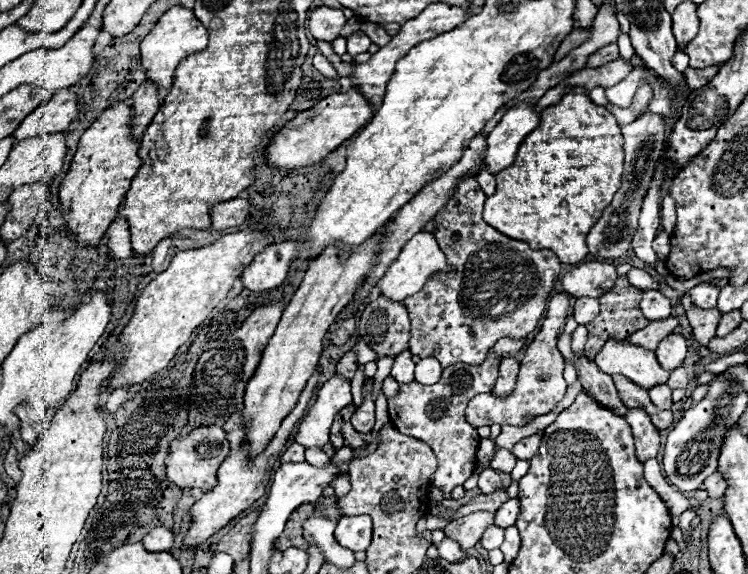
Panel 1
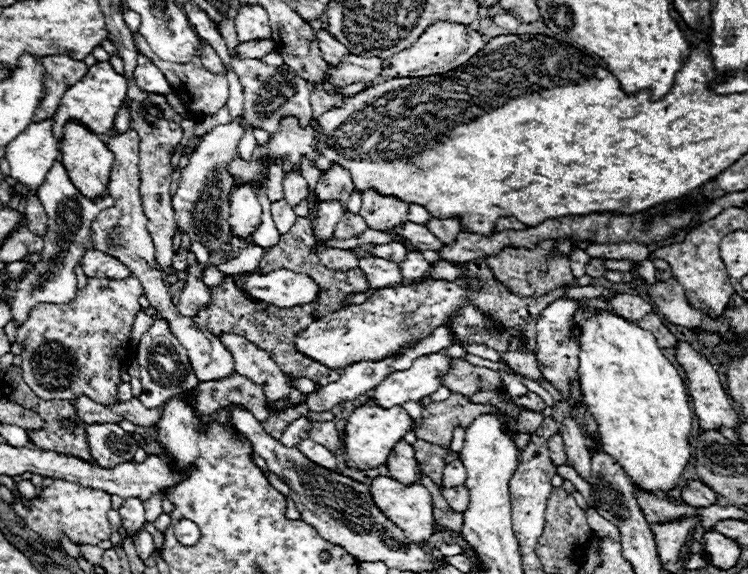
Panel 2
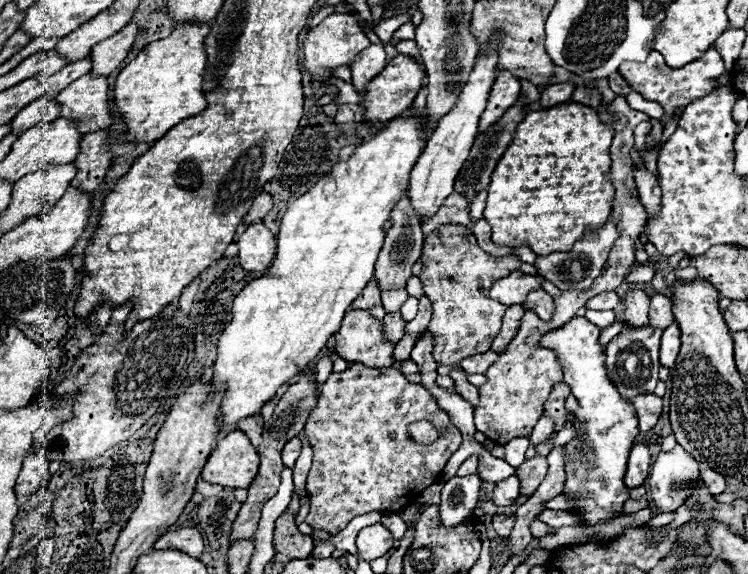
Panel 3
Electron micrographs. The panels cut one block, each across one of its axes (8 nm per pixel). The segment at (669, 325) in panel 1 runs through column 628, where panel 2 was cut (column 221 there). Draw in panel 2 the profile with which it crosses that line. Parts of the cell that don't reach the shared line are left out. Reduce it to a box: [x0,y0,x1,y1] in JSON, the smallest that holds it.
[220,332,302,402]

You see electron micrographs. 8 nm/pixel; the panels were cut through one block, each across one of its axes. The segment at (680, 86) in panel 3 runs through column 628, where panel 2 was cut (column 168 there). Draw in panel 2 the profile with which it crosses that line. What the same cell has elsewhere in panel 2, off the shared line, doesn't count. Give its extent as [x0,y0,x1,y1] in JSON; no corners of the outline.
[134,32,228,118]

